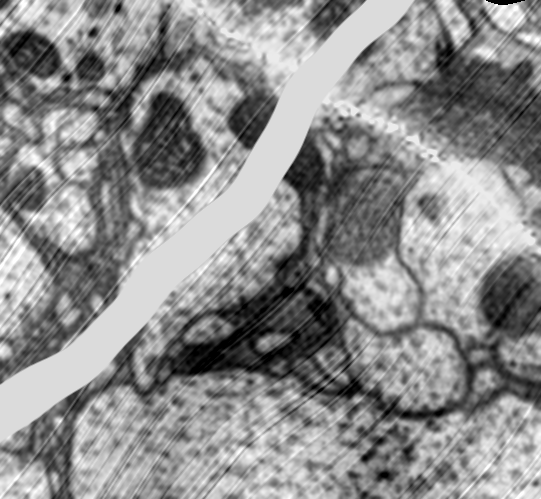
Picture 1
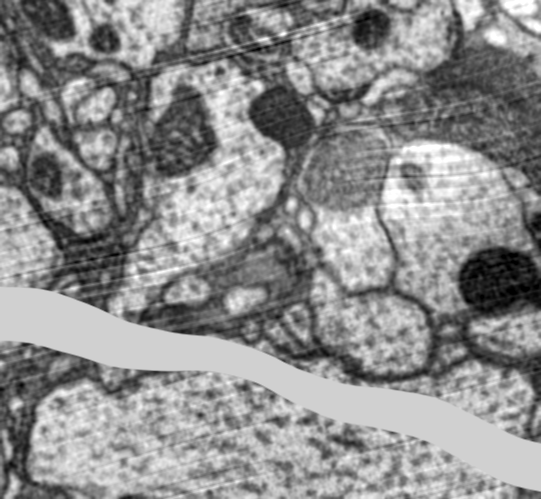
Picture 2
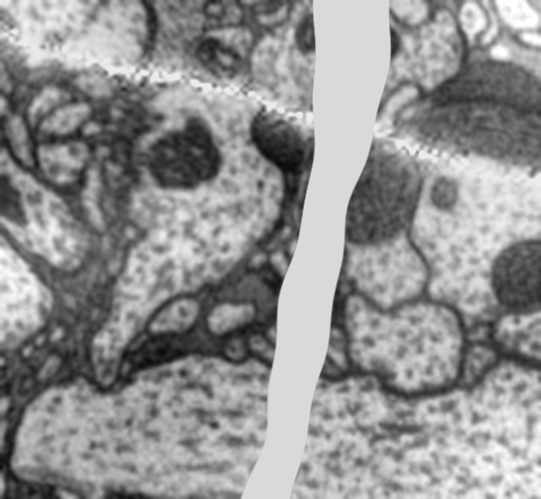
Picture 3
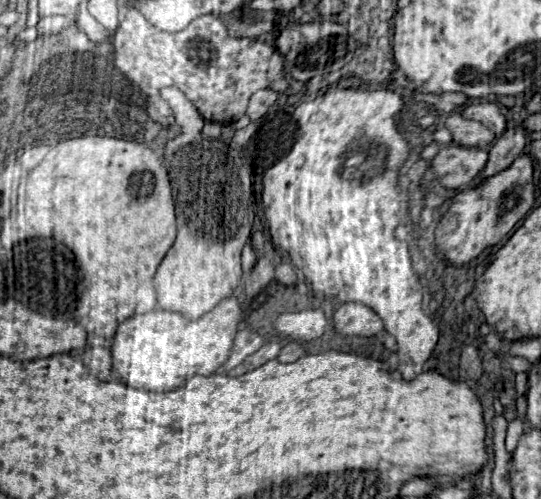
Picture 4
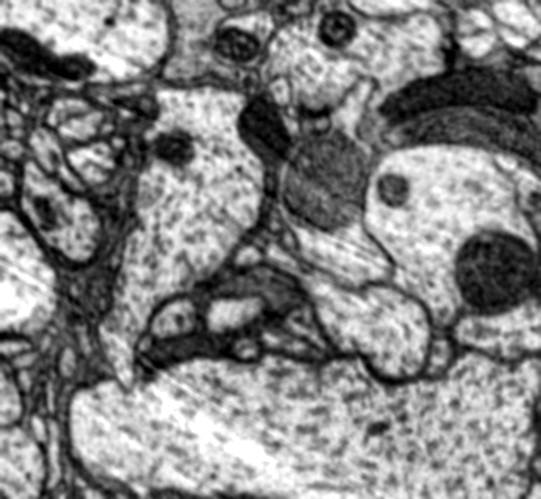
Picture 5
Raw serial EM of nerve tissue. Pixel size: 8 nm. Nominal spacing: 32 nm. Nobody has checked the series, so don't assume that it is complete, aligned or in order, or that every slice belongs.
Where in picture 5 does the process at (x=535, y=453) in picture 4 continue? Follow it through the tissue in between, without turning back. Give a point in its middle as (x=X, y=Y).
(x=10, y=460)

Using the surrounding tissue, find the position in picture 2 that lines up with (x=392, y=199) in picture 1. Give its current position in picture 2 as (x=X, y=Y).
(x=377, y=157)

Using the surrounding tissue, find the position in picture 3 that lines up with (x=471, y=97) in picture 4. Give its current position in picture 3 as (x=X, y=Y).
(x=73, y=76)

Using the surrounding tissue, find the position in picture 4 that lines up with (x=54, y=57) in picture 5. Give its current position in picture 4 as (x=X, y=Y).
(x=490, y=68)

